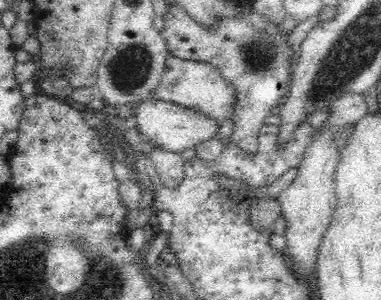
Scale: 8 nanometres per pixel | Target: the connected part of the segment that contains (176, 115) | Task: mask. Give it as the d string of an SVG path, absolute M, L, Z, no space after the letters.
M156 98L138 104L133 109L133 115L139 134L145 136L153 146L170 152L181 153L186 148L194 148L195 144L210 140L220 128L220 124L213 118L201 112Z

